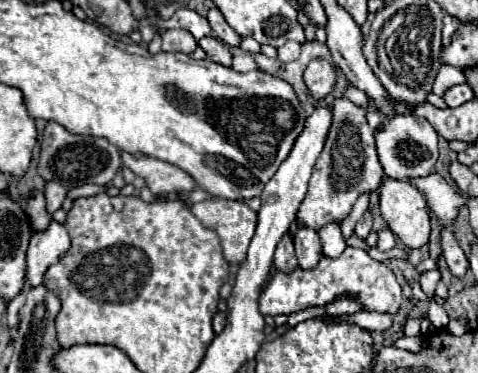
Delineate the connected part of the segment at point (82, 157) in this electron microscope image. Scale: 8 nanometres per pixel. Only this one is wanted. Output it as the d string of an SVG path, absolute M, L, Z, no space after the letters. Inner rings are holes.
M49 121L47 127L43 129L43 147L37 169L45 181L59 181L67 189L81 187L87 183L109 185L115 173L121 169L121 151L115 145L111 145L107 139L73 135L59 123Z

